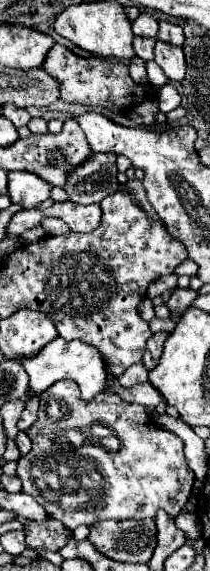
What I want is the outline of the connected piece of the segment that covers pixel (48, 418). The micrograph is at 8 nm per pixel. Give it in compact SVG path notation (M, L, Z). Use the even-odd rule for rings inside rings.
M73 380L55 382L43 394L39 394L39 416L35 424L27 430L27 436L33 442L33 448L27 456L17 462L17 476L23 482L23 492L31 494L49 516L63 522L65 528L75 530L77 526L93 526L101 520L145 520L155 518L157 510L165 510L171 518L177 518L183 504L187 502L193 488L193 472L187 466L183 454L183 440L157 426L153 416L145 412L145 406L123 402L113 394L97 394L93 400L83 400L79 386ZM93 424L103 424L115 432L121 446L117 452L111 452L103 446L83 444L75 448L69 440L63 440L63 434L69 430L91 428ZM93 470L101 474L101 478L93 478Z

